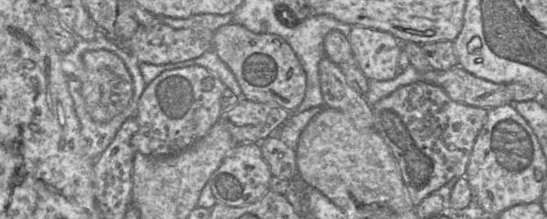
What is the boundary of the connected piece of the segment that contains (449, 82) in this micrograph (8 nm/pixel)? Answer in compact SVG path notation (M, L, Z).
M459 66L444 71L429 69L420 75L420 81L442 88L455 102L476 108L491 109L513 103L505 84L476 77Z

